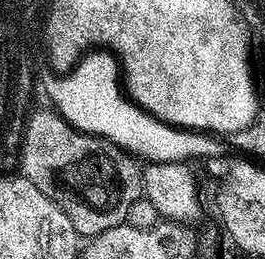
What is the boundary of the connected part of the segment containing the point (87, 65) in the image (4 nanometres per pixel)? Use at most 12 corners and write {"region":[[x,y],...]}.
{"region":[[90,50],[45,92],[72,128],[142,161],[222,155],[216,135],[166,124]]}

